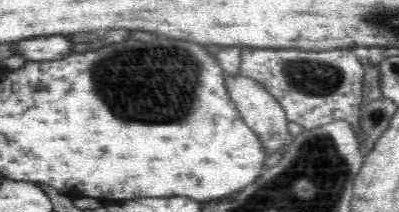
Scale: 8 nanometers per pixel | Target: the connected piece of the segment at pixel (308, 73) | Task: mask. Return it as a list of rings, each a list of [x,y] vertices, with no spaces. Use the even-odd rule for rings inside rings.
[[[245,46],[240,47],[240,53],[240,76],[250,77],[266,88],[278,100],[289,122],[294,121],[294,123],[302,125],[304,130],[312,130],[336,120],[349,121],[361,143],[363,133],[361,133],[359,126],[359,117],[363,98],[364,75],[366,75],[365,62],[359,59],[350,48],[315,52],[300,48],[272,49]]]

